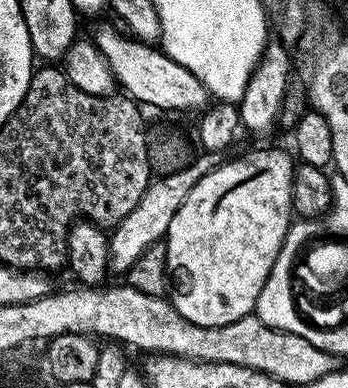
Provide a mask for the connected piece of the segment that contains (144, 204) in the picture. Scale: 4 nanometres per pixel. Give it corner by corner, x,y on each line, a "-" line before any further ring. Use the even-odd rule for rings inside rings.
205,151
194,156
193,162
185,170
176,171
173,175
158,177
150,180
143,199
119,224
112,226
108,234
109,239
109,267
114,274
125,275
140,256
168,234
171,227
171,219
175,219
175,211
179,211
181,204
187,199
187,195
213,169
218,169
223,163
220,152

